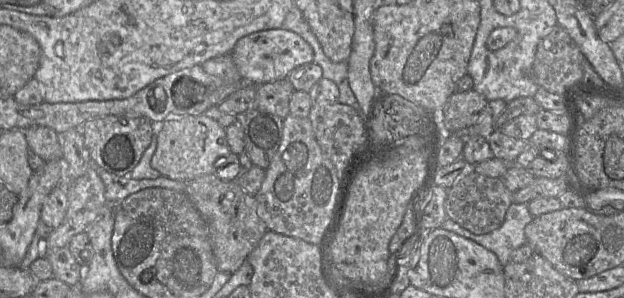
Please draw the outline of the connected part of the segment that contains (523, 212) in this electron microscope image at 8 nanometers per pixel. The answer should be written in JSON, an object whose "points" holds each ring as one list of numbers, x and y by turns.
{"points":[[512,203,507,209,503,224,490,233,484,235,473,234,449,217,443,221,442,228,471,239,492,251,496,254,500,263,505,266,512,253,527,243,525,227,532,219,533,216,527,204]]}

